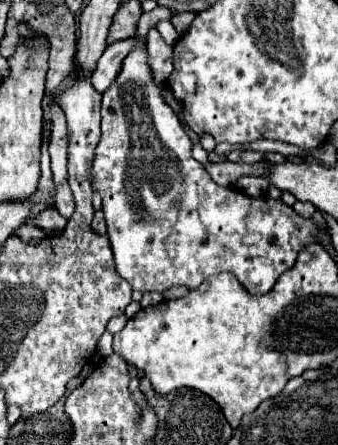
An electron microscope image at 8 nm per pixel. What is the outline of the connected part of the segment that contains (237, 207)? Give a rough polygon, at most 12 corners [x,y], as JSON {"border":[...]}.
{"border":[[143,46],[91,168],[139,292],[221,272],[263,296],[319,226],[219,186]]}

